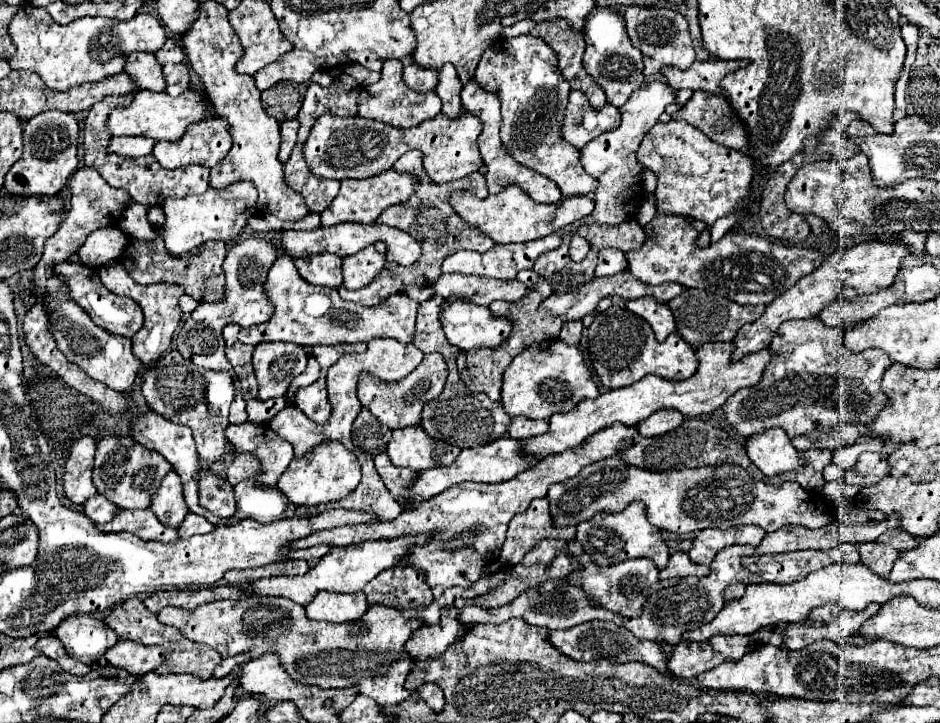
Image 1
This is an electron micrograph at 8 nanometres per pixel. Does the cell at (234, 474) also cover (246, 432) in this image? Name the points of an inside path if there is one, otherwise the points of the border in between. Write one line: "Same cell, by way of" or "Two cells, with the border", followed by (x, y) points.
Two cells, with the border (233, 455), (253, 452), (254, 456), (257, 456), (258, 462), (262, 467), (262, 473), (258, 474), (258, 477), (255, 477), (254, 480)

